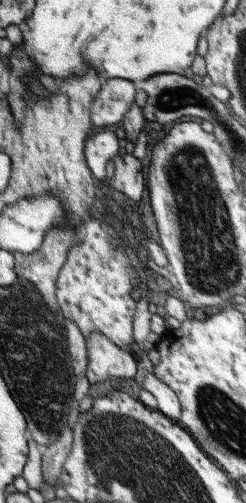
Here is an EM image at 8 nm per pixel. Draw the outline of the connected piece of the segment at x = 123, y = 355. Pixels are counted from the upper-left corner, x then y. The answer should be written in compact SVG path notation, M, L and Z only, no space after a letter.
M94 331L86 337L88 353L86 377L90 384L99 383L110 377L134 378L137 375L138 358L119 345L113 343L105 334Z

